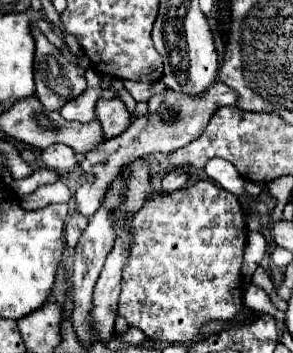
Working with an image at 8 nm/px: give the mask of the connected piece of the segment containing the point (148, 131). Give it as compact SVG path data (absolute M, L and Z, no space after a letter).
M216 81L212 85L212 89L208 89L210 93L204 97L180 97L180 93L162 93L162 95L152 95L148 101L148 113L134 119L132 125L118 137L114 139L106 139L104 143L100 143L98 147L94 147L92 151L86 153L86 159L80 163L82 171L90 171L94 175L94 181L88 181L84 185L78 187L78 191L74 193L76 199L76 213L84 215L84 217L92 217L98 207L104 201L104 195L108 191L108 187L112 185L112 181L118 177L118 173L122 173L120 169L126 167L128 163L132 163L138 157L148 157L150 153L170 153L176 151L188 143L192 143L194 139L198 139L210 117L218 111L220 105L234 105L238 101L238 93L234 89L230 89L228 85Z

